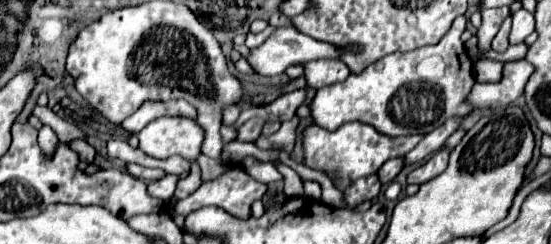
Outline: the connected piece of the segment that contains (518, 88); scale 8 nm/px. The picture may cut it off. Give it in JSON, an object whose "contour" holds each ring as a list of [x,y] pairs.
{"contour":[[[527,60],[507,62],[503,70],[503,78],[491,84],[477,82],[471,94],[467,96],[467,102],[473,104],[475,108],[491,108],[491,110],[507,106],[523,94],[529,74],[533,74],[533,66],[529,66]]]}

